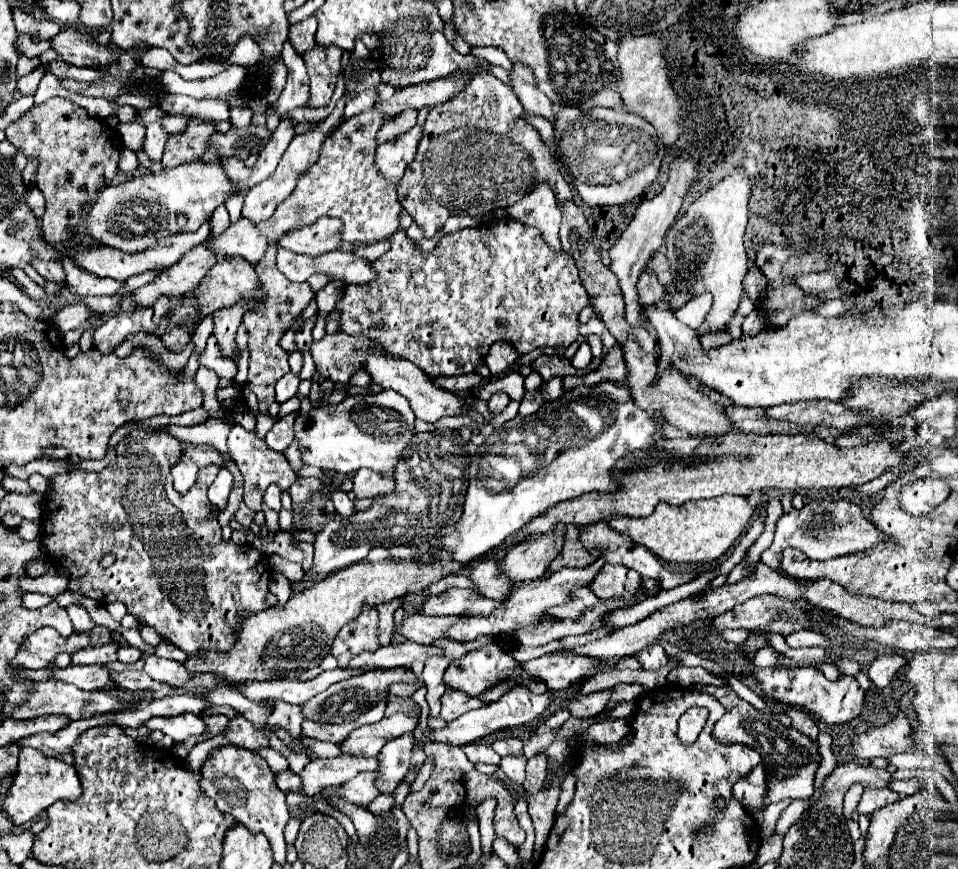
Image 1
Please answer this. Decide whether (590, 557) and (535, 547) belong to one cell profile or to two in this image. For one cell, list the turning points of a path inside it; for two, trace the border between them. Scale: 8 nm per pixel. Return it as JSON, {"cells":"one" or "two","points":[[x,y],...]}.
{"cells":"two","points":[[547,571],[549,564],[551,564],[551,562],[559,555],[559,552],[561,552],[562,550],[564,544],[563,538],[565,533],[565,527]]}

